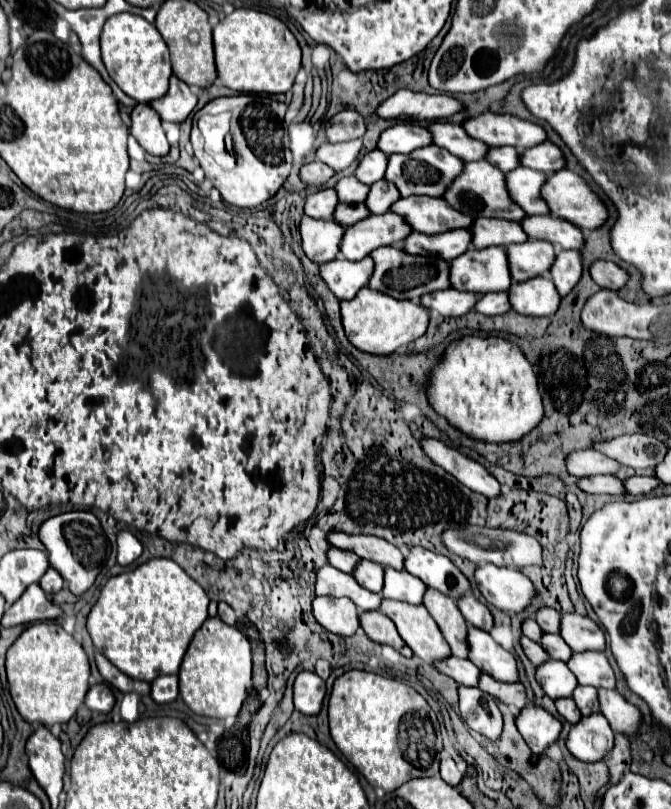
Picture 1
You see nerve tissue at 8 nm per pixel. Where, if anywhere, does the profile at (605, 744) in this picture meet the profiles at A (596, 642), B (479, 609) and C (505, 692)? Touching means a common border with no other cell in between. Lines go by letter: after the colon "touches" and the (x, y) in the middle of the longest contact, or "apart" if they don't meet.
A: apart
B: apart
C: apart

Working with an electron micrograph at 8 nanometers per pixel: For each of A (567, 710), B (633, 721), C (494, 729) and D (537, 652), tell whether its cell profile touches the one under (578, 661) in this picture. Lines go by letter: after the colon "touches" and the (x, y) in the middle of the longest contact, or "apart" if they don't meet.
A: apart
B: touches (605, 687)
C: apart
D: apart

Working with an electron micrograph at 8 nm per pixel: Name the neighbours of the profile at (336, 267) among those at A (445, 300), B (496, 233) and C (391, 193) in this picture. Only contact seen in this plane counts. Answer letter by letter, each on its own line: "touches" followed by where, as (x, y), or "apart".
A: apart
B: apart
C: apart

